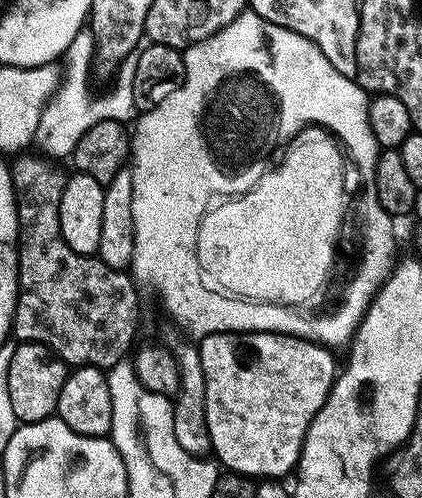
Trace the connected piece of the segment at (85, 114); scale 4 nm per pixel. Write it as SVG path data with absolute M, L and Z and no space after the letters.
M89 30L81 31L77 37L73 38L73 42L67 47L65 53L67 70L64 69L63 79L56 85L55 91L44 106L35 131L35 136L43 136L43 124L47 124L47 136L63 136L63 148L67 148L70 154L74 153L76 144L81 137L97 122L111 120L123 124L127 122L127 119L130 121L135 114L133 72L136 69L141 50L135 49L131 51L122 61L116 71L113 82L115 84L109 92L99 98L92 98L86 82L87 72L89 76L89 71L93 64L94 50L95 40Z

